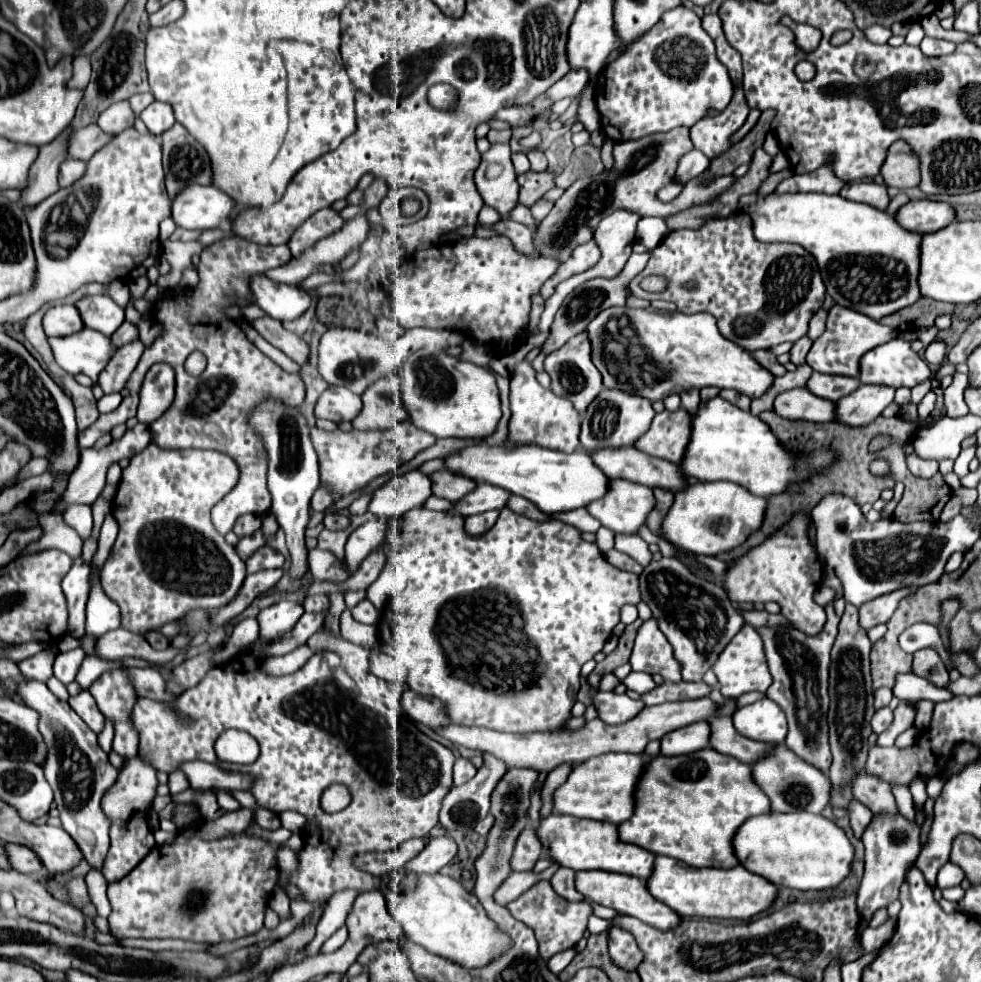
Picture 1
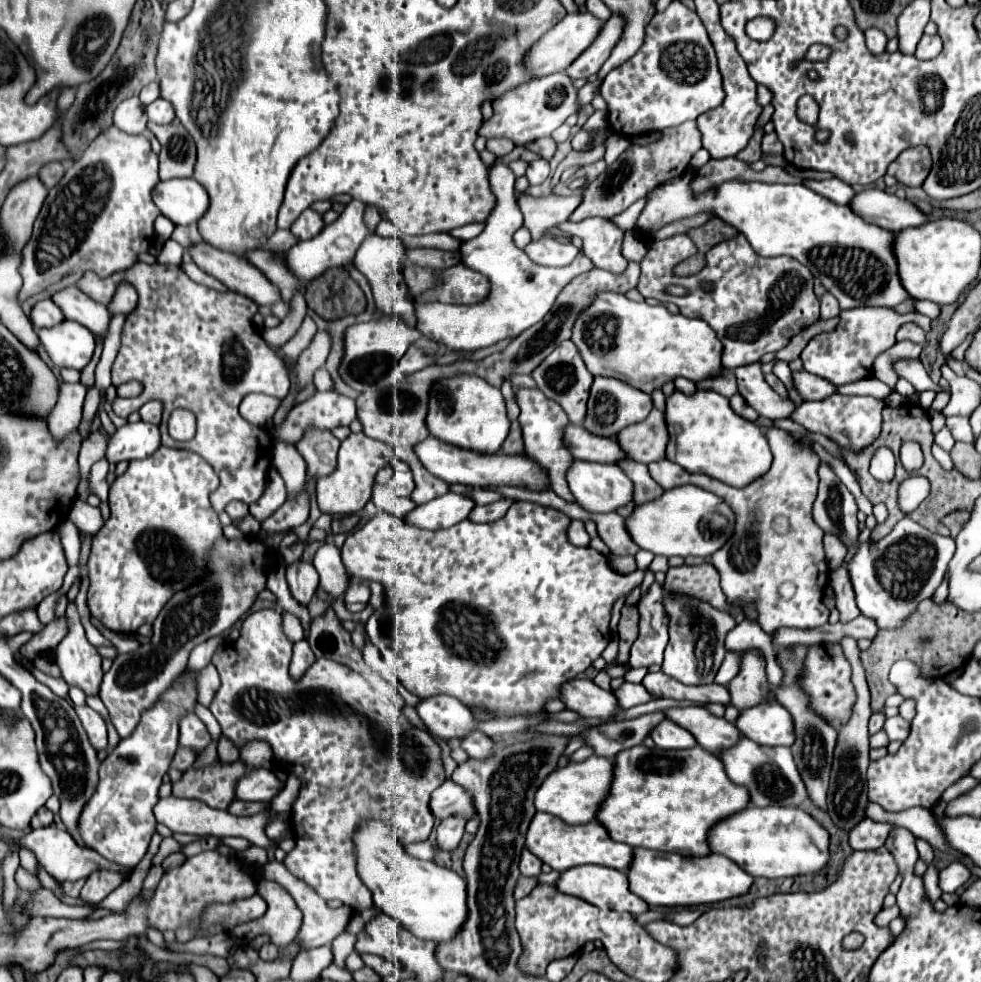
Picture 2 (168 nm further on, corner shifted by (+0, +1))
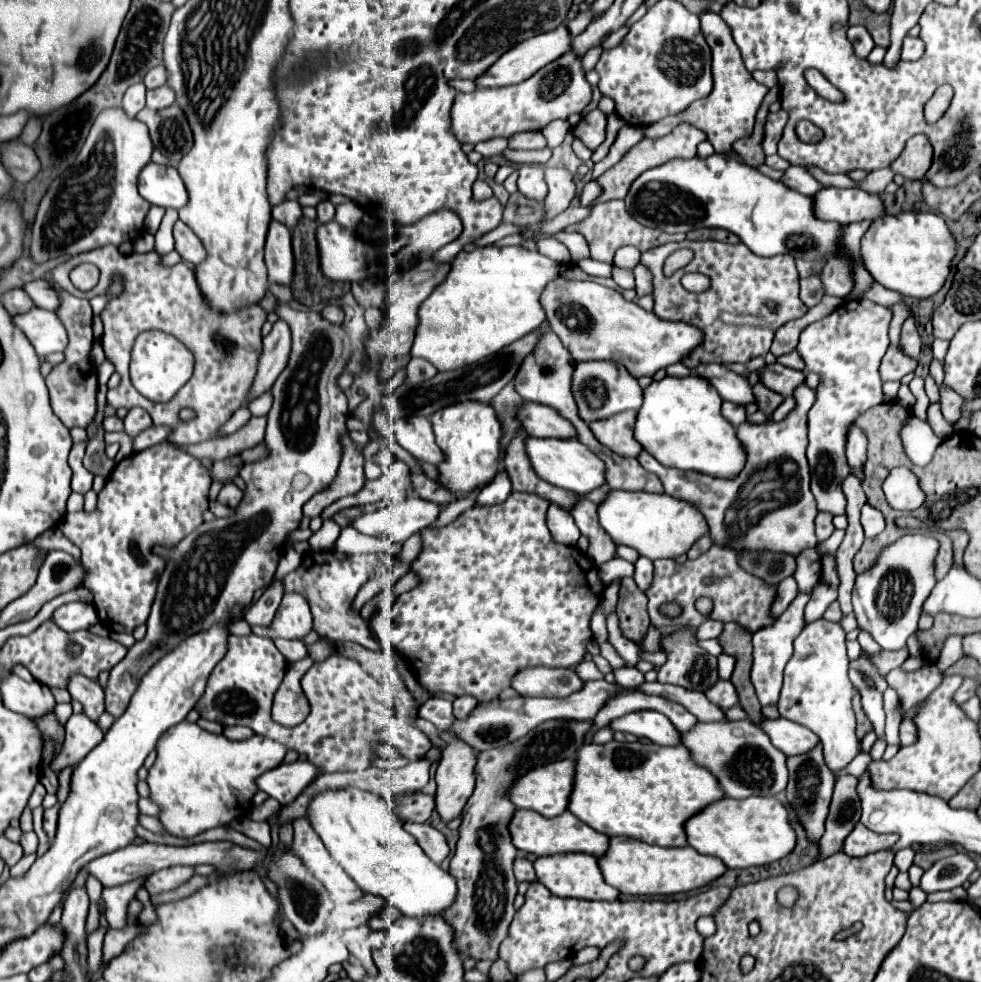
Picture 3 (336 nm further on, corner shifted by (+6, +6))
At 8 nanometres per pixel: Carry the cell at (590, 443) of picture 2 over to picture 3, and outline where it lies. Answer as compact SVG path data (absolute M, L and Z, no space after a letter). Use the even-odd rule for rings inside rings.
M524 402L518 406L516 418L520 420L522 428L528 436L536 438L574 438L574 428L568 420L558 416L554 408L538 404L538 402Z

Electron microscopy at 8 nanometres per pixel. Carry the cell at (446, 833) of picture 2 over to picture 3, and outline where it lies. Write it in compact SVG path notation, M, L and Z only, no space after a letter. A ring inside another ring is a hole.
M446 730L440 732L440 736L446 742L446 750L442 752L438 768L436 768L436 784L438 784L438 790L436 790L436 810L442 816L442 820L448 822L448 820L458 818L462 814L462 808L466 806L468 798L472 796L474 784L476 784L474 766L476 766L478 750L470 748L468 744L462 744L458 738L450 736L450 732L446 732Z

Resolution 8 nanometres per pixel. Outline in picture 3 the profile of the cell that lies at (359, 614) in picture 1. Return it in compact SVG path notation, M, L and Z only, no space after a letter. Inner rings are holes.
M308 550L302 554L302 564L282 578L284 594L298 592L302 594L314 614L314 630L322 638L330 638L334 642L356 642L368 650L380 650L382 646L374 638L368 621L360 616L360 612L352 610L354 598L360 586L372 576L372 572L380 566L374 562L384 562L384 566L392 566L396 556L378 552L378 554L344 554L336 550Z

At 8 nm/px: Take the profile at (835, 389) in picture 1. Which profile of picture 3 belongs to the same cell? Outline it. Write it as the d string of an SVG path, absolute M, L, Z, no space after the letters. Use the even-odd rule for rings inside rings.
M774 362L774 364L760 368L758 378L766 388L778 392L780 396L792 396L794 388L798 384L802 384L806 376L800 370L792 370L792 368L786 368L786 366Z

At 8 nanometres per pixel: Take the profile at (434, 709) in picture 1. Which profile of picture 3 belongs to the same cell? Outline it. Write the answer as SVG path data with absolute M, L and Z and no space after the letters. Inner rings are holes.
M430 698L420 706L418 716L424 720L430 720L438 730L446 730L450 728L450 724L456 720L450 708L450 700L442 700L442 698Z

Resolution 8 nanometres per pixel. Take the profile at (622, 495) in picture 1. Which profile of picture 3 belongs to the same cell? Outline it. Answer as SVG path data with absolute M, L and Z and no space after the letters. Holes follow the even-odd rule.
M528 436L524 440L524 444L526 444L526 454L528 454L528 460L530 460L534 472L542 480L550 482L552 486L558 486L558 488L584 496L590 490L594 490L606 482L604 468L600 464L602 460L574 438L532 438L532 436Z

